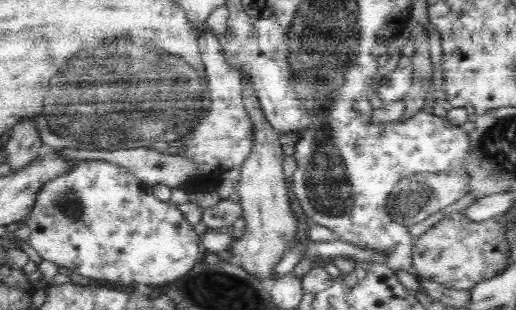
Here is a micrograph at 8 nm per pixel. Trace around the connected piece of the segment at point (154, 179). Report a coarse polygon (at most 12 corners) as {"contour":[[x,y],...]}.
{"contour":[[145,147],[57,151],[65,160],[129,170],[143,186],[179,188],[198,172],[183,156]]}

